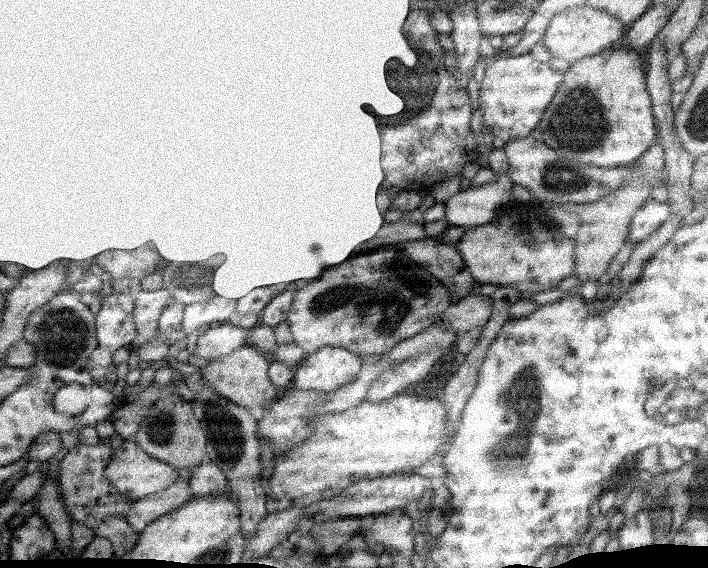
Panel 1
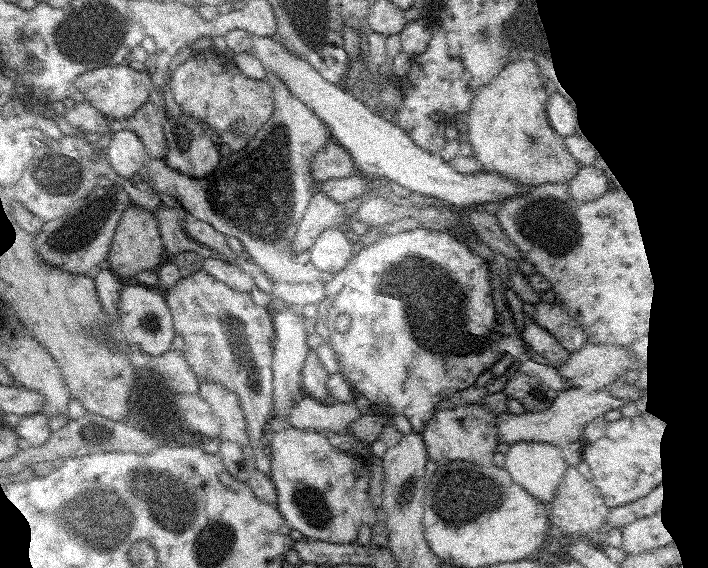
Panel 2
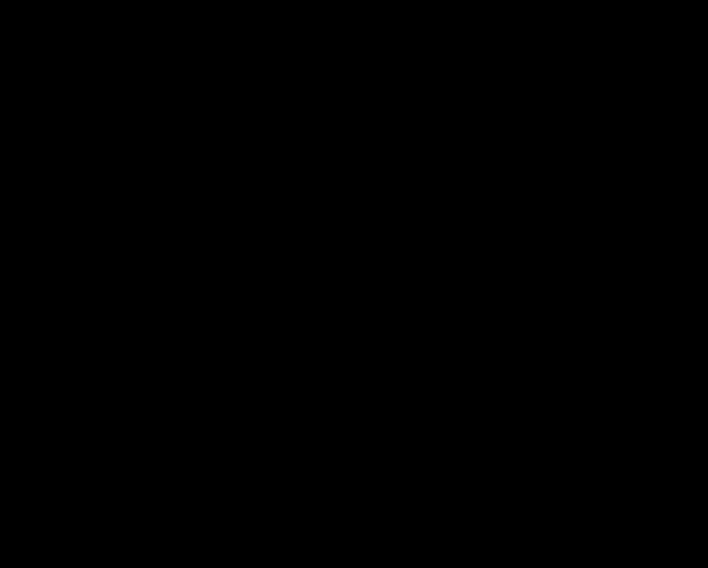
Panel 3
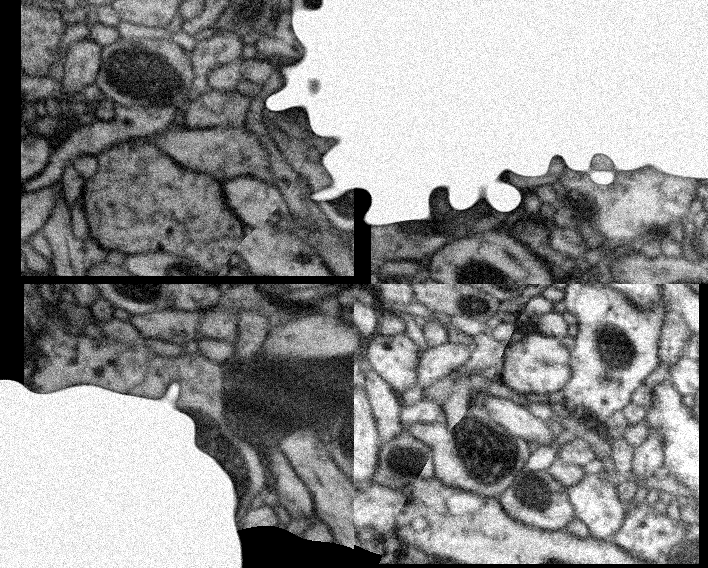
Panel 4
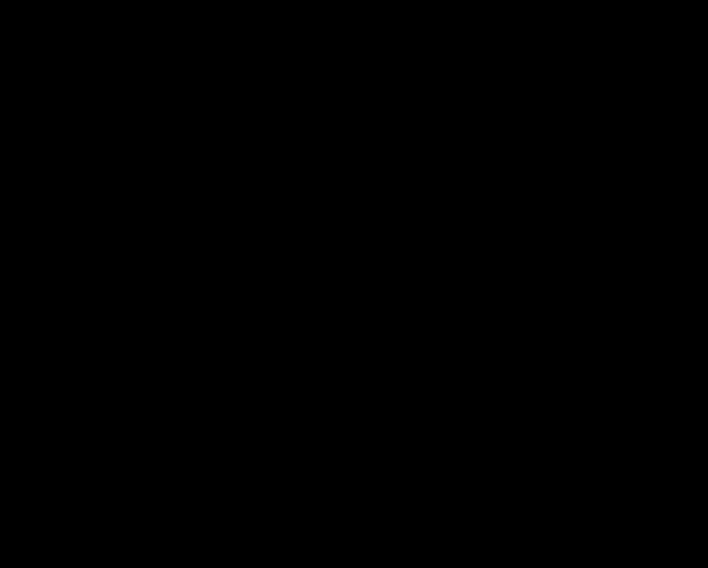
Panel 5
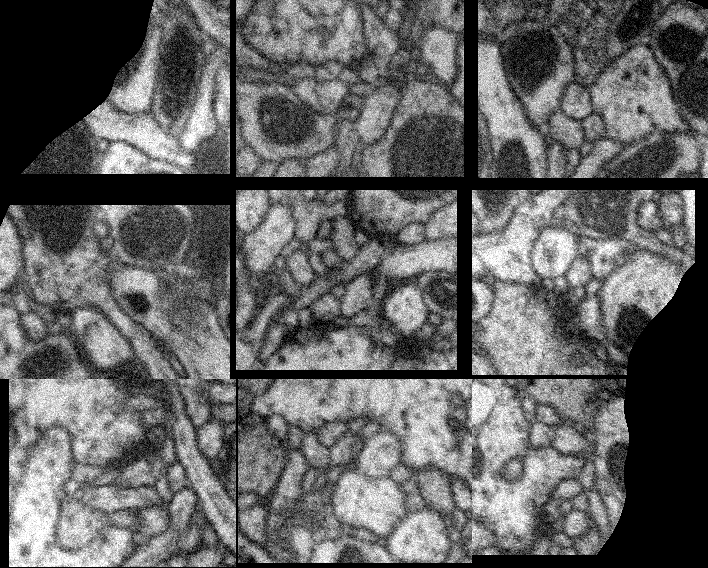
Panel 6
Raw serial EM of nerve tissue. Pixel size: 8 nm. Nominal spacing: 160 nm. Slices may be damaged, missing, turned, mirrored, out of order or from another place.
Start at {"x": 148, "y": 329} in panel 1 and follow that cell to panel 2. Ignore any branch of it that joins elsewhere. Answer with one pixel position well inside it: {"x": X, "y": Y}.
{"x": 147, "y": 124}

